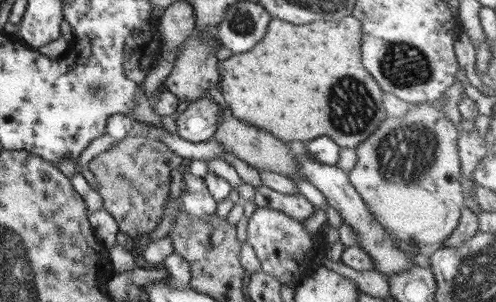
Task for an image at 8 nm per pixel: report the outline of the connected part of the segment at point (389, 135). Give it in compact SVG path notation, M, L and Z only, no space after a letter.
M442 98L436 101L414 104L412 110L399 118L387 117L370 137L356 145L356 161L350 169L348 180L360 196L360 199L385 231L394 238L418 247L442 243L458 223L461 209L465 204L462 188L459 184L458 146L459 132L455 125L447 121L442 114Z

